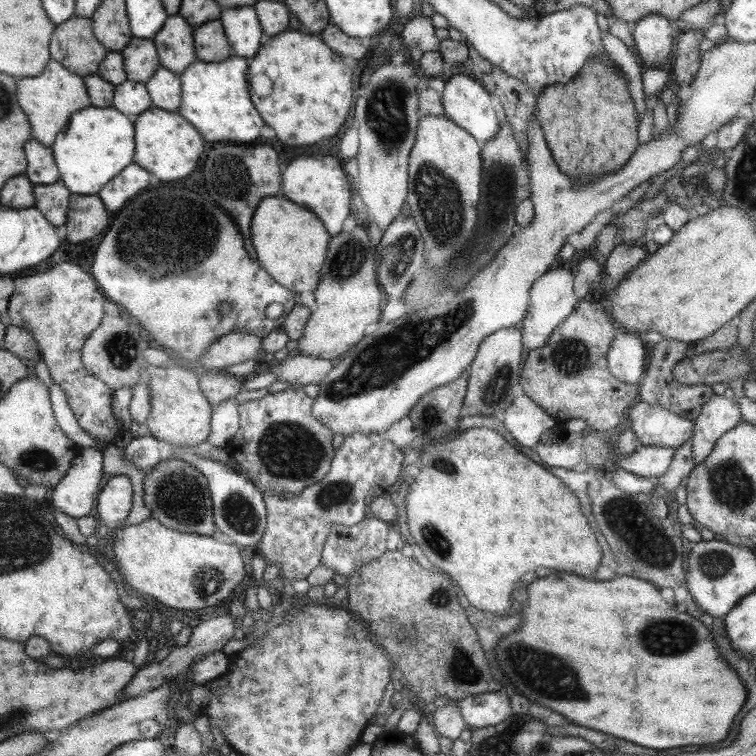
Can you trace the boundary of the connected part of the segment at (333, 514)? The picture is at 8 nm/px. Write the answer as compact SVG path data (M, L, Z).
M353 433L350 436L345 436L342 445L335 451L335 459L331 460L330 471L324 479L302 488L294 495L287 495L283 498L271 491L263 493L267 512L266 532L263 535L262 543L257 546L257 554L268 564L279 565L278 580L291 582L305 579L309 572L320 563L322 547L331 527L336 524L353 526L361 522L368 515L369 500L387 495L387 492L392 490L397 476L401 474L401 462L403 462L403 455L398 446L381 438L379 434Z

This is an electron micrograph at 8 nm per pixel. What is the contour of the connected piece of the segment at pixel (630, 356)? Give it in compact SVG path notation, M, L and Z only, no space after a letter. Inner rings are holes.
M621 330L616 332L613 342L610 343L606 364L619 381L638 387L645 370L645 350L635 336Z

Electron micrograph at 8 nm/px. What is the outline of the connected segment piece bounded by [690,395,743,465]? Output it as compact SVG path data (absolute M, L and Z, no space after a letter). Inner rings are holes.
M713 395L703 404L693 422L693 436L690 441L693 464L696 465L707 458L715 442L725 432L743 421L735 399Z

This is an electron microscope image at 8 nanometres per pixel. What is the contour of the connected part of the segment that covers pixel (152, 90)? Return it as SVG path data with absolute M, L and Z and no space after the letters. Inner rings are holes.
M160 66L145 85L153 106L166 109L167 112L177 112L181 98L180 78L177 73Z

